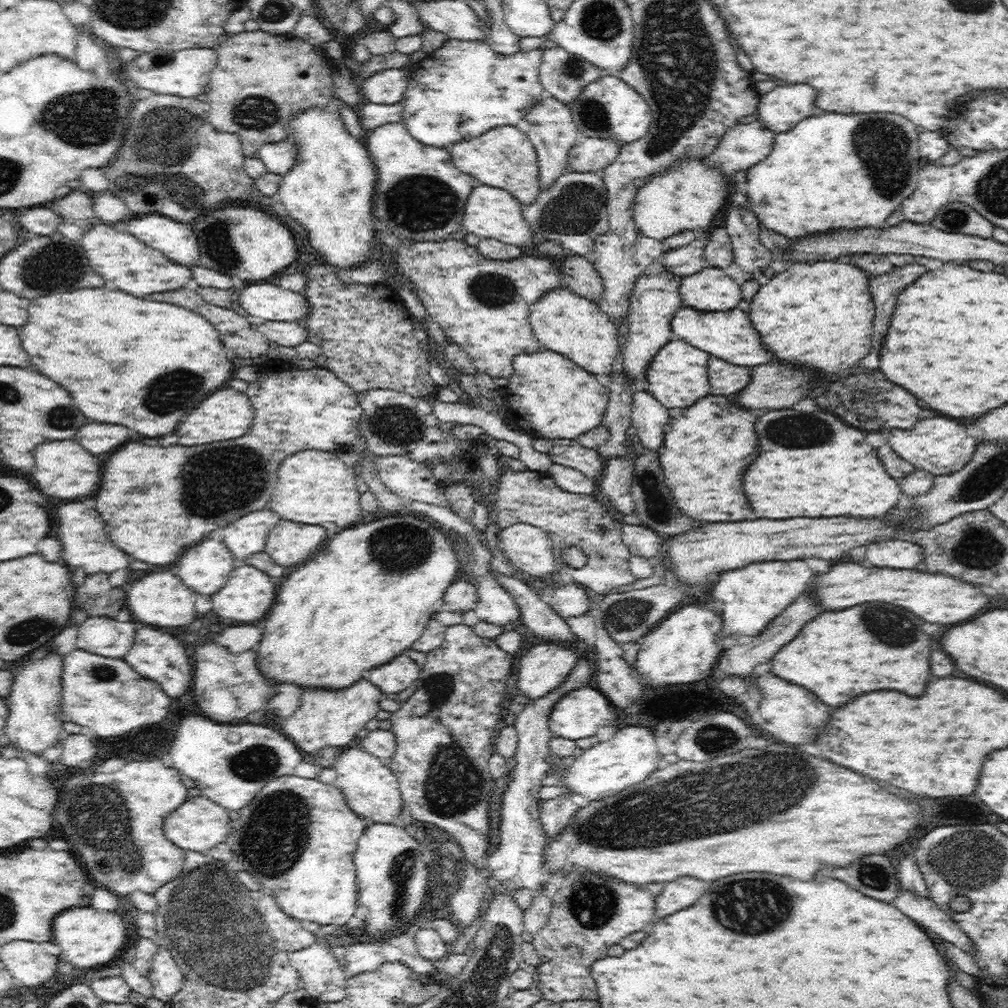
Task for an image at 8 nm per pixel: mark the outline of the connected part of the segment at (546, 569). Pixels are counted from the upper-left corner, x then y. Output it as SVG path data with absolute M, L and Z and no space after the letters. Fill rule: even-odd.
M520 523L500 530L500 546L514 570L524 576L555 576L554 545L544 530Z

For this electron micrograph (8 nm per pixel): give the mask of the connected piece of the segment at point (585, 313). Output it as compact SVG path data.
M558 287L546 292L539 298L538 302L530 309L529 321L533 328L542 351L550 350L566 355L571 361L581 369L587 370L592 374L610 374L612 372L612 362L616 354L621 350L622 338L618 336L618 329L614 327L610 316L604 311L603 306L597 302L580 297L572 292L568 287Z

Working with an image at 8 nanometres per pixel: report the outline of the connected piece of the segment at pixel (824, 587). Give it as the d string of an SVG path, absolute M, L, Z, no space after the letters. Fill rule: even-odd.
M836 564L828 574L814 576L814 594L820 598L824 610L844 610L862 602L890 602L908 608L916 616L932 624L960 624L970 620L991 607L990 597L974 585L946 574L918 572L916 568L904 570L884 570L884 568L864 568L860 564Z

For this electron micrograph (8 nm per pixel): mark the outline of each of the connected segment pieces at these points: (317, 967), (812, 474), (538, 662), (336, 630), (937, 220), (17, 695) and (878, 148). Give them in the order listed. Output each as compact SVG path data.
M313 942L310 946L293 952L289 960L300 973L310 1000L322 1003L344 1000L347 979L343 967L325 944Z
M789 407L760 416L756 422L760 452L742 480L754 514L772 520L794 516L882 518L898 504L901 488L884 470L876 450L866 444L866 432L826 412L800 412Z
M546 641L534 646L520 660L517 688L528 700L546 696L548 692L562 686L579 655L579 647L566 644L558 645Z
M409 509L398 516L391 515L390 517L382 518L382 520L368 522L368 524L332 530L324 548L320 549L305 562L306 564L302 564L296 572L292 572L286 578L286 582L280 586L278 596L276 596L276 606L272 606L272 610L268 612L264 638L262 638L260 648L258 648L258 666L260 666L262 674L270 682L276 682L276 684L280 684L280 682L294 682L298 686L304 686L304 688L310 686L312 689L348 688L362 679L363 670L370 670L377 666L385 665L387 662L402 655L402 652L406 649L410 649L412 644L418 640L418 637L422 636L429 620L439 611L443 604L442 596L444 596L446 588L453 584L459 568L448 533L444 532L439 525L425 519L421 515L413 513Z
M950 202L940 206L930 220L930 225L947 233L970 234L982 238L992 237L995 228L989 220L964 202Z
M52 652L32 664L26 664L16 676L11 693L6 697L9 715L5 726L5 740L8 745L38 754L59 742L66 717L61 709L62 668L62 655Z
M827 111L825 115L804 118L788 132L775 134L769 156L746 171L748 189L744 199L765 228L792 240L838 228L884 228L888 216L916 190L922 162L919 133L905 116Z

